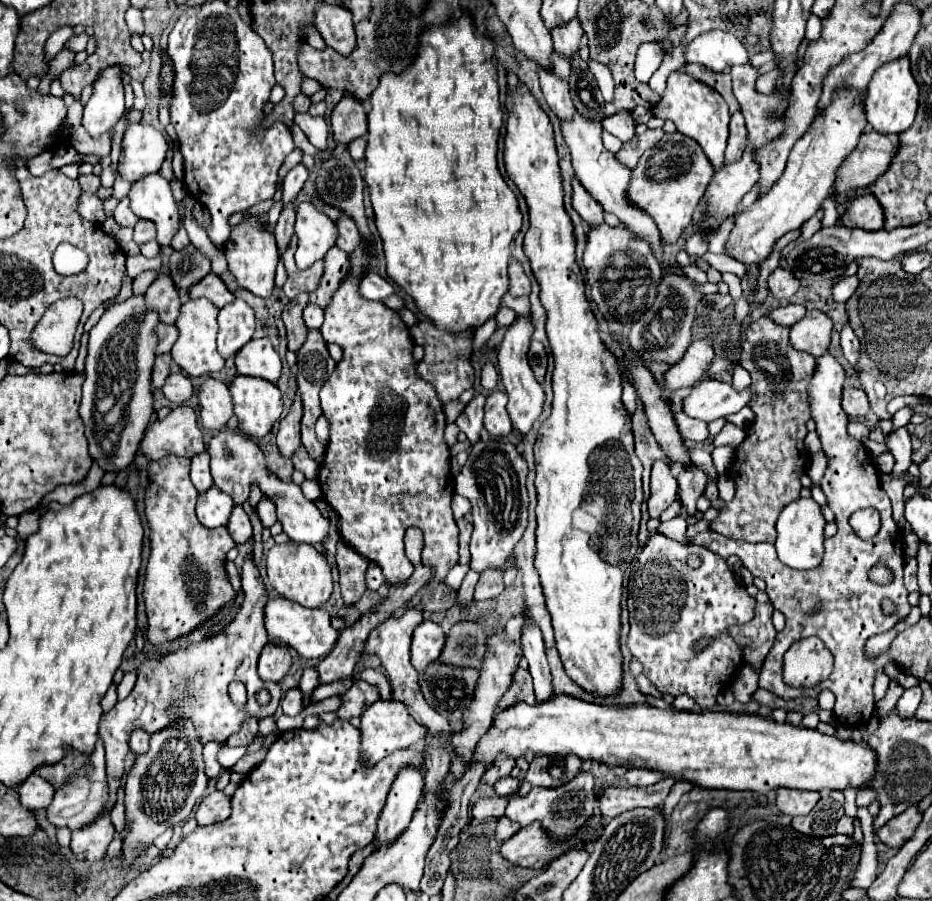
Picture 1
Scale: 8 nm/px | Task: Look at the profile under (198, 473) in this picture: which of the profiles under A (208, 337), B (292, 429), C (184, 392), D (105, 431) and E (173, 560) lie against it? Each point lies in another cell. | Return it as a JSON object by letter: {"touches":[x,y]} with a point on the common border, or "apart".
{"A":"apart","B":"apart","C":"apart","D":"apart","E":{"touches":[190,477]}}

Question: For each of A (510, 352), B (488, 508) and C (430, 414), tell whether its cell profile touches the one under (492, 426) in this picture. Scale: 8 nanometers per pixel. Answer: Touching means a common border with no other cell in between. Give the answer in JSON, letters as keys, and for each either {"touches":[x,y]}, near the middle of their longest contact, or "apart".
{"A":{"touches":[506,408]},"B":{"touches":[498,436]},"C":"apart"}

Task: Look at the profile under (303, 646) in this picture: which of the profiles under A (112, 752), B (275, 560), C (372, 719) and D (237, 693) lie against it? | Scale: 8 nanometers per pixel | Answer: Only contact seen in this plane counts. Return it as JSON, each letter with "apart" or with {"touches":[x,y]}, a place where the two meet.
{"A":{"touches":[264,621]},"B":{"touches":[300,603]},"C":"apart","D":"apart"}

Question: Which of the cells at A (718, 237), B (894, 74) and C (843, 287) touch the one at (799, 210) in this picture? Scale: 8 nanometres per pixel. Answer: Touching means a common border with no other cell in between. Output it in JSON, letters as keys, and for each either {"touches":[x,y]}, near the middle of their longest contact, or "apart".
{"A":{"touches":[732,227]},"B":{"touches":[863,111]},"C":"apart"}

